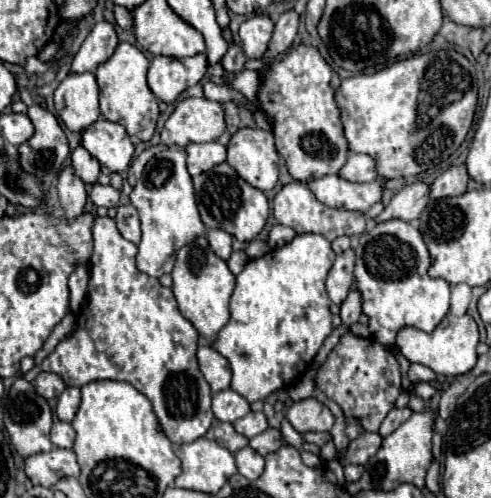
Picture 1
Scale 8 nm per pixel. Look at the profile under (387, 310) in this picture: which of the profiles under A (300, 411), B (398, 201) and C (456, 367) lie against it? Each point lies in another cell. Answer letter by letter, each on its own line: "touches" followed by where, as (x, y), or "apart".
A: apart
B: touches (392, 219)
C: touches (417, 329)

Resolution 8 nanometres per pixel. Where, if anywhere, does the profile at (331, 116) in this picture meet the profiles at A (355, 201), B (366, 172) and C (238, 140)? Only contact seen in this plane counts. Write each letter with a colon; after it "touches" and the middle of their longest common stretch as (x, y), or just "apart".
A: touches (322, 177)
B: touches (343, 164)
C: touches (275, 146)

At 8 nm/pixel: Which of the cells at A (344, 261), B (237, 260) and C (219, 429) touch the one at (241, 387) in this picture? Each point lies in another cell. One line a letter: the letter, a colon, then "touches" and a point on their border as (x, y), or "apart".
A: touches (325, 280)
B: touches (242, 269)
C: apart

